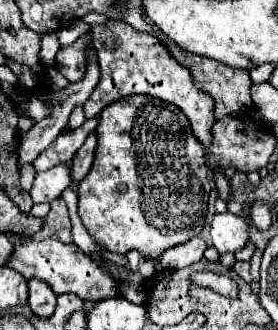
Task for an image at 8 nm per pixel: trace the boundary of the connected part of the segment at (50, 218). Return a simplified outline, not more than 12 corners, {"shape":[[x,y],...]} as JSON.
{"shape":[[52,202],[44,228],[34,238],[58,238],[72,244],[68,208]]}

